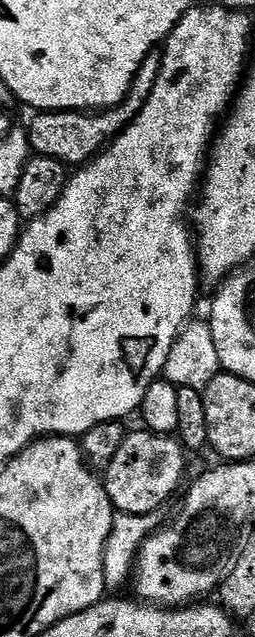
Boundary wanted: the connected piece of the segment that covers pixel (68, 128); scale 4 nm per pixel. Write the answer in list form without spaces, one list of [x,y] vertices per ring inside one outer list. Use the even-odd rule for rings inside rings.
[[[161,52],[149,53],[134,77],[130,88],[130,96],[125,97],[119,105],[101,111],[75,111],[73,113],[56,113],[42,111],[31,125],[28,125],[30,148],[39,157],[51,157],[66,167],[81,167],[87,161],[98,156],[106,148],[108,142],[117,137],[148,103],[148,95],[152,95],[152,87],[158,78],[158,67],[162,63]]]

